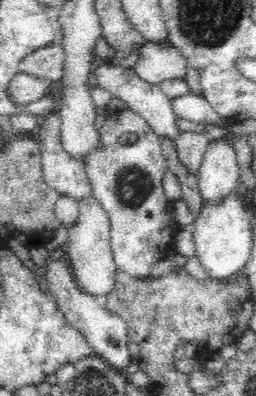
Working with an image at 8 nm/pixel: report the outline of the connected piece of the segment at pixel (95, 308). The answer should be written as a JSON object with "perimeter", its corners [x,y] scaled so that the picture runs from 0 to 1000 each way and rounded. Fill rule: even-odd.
{"perimeter":[[[195,654],[195,669],[188,669],[188,684],[180,684],[172,710],[180,710],[180,730],[195,730],[195,740],[219,745],[227,770],[234,770],[234,785],[258,795],[266,816],[289,821],[297,831],[313,831],[313,841],[336,851],[336,866],[352,871],[359,891],[367,891],[383,907],[398,907],[414,922],[430,922],[438,932],[484,942],[484,937],[492,937],[492,922],[531,912],[531,907],[516,907],[508,891],[500,891],[508,846],[500,846],[492,811],[484,811],[477,801],[461,801],[461,795],[414,785],[406,760],[391,760],[383,750],[336,745],[336,740],[320,740],[320,735],[297,725],[297,705],[289,705],[281,674],[266,669],[258,654],[242,654],[242,659]]]}

